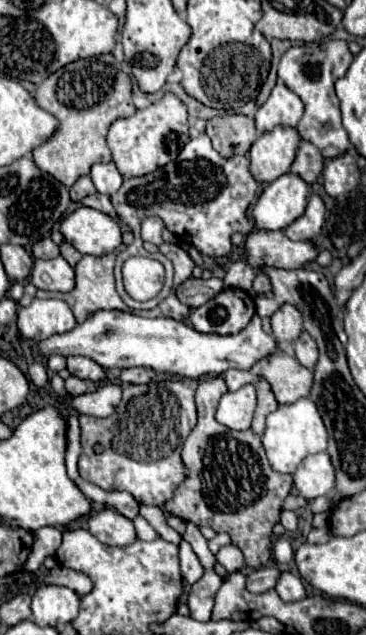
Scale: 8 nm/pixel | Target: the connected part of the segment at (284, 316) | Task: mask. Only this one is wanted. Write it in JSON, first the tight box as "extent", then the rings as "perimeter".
{"extent":[271,303,303,341],"perimeter":[[[285,303],[271,315],[271,327],[275,339],[281,341],[295,341],[303,331],[303,317],[297,307]]]}

